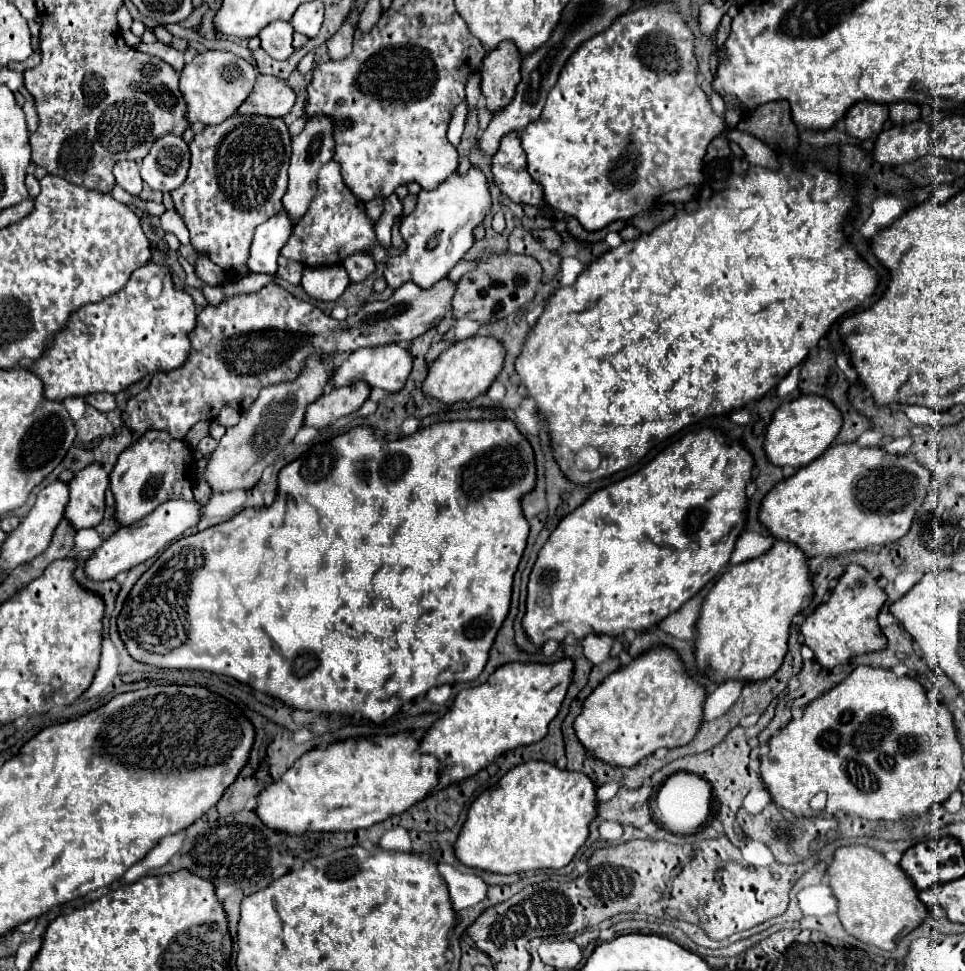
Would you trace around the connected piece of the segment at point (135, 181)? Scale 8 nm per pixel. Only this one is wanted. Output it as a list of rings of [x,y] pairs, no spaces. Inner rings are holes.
[[[117,162],[113,168],[115,180],[121,188],[125,188],[129,194],[137,196],[141,192],[141,176],[139,176],[139,166],[137,162]]]

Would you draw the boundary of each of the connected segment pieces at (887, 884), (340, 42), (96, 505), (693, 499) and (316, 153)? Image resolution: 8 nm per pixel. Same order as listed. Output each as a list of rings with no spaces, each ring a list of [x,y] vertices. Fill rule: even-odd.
[[[867,846],[837,848],[833,862],[827,866],[827,874],[833,896],[837,898],[837,914],[843,928],[865,944],[881,950],[895,950],[897,942],[927,916],[927,906],[917,898],[917,890],[907,874]]]
[[[347,14],[343,24],[337,28],[337,32],[325,42],[329,60],[343,60],[351,52],[353,30],[355,30],[355,22],[351,20],[351,14]]]
[[[87,466],[71,478],[69,488],[71,498],[63,514],[65,520],[69,518],[73,530],[97,526],[105,510],[105,490],[109,488],[109,472],[101,470],[101,466]]]
[[[703,428],[703,430],[697,430],[697,432],[689,432],[681,440],[677,440],[675,444],[667,446],[661,454],[657,454],[645,468],[641,468],[633,476],[627,476],[621,482],[615,482],[615,484],[611,484],[607,488],[601,488],[595,494],[591,494],[585,504],[581,504],[575,512],[567,514],[557,524],[557,528],[553,530],[549,540],[539,550],[539,556],[535,560],[535,566],[531,570],[529,584],[527,584],[527,604],[525,604],[525,616],[523,616],[523,622],[521,622],[527,638],[535,646],[543,646],[547,640],[563,642],[567,634],[573,634],[577,640],[583,640],[589,634],[605,634],[605,636],[617,638],[617,636],[623,636],[625,630],[639,632],[639,630],[647,630],[651,626],[657,626],[663,618],[677,612],[713,576],[717,576],[727,566],[727,562],[731,558],[731,552],[733,552],[733,546],[735,546],[735,540],[745,526],[741,514],[743,514],[745,502],[747,502],[745,486],[751,480],[751,470],[753,470],[753,458],[751,458],[747,448],[743,448],[737,442],[729,442],[725,438],[725,434],[721,434],[719,430]]]
[[[313,116],[307,120],[303,132],[293,138],[293,156],[289,164],[289,188],[283,196],[283,210],[287,212],[289,220],[295,224],[309,208],[315,190],[317,190],[317,172],[331,160],[333,156],[333,132],[335,132],[335,122],[327,116]]]

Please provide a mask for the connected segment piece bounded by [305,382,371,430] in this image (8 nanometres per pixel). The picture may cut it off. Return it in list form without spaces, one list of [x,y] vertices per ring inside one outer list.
[[[355,382],[351,386],[331,388],[327,394],[319,396],[313,404],[309,404],[305,412],[305,426],[313,426],[317,430],[327,428],[337,418],[349,416],[351,412],[359,410],[361,404],[369,396],[369,386],[365,382]]]

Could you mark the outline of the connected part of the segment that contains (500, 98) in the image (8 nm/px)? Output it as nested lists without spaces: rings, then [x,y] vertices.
[[[511,42],[499,44],[491,50],[479,68],[481,74],[481,94],[485,96],[485,106],[493,114],[503,110],[513,100],[513,90],[521,80],[521,54]]]

